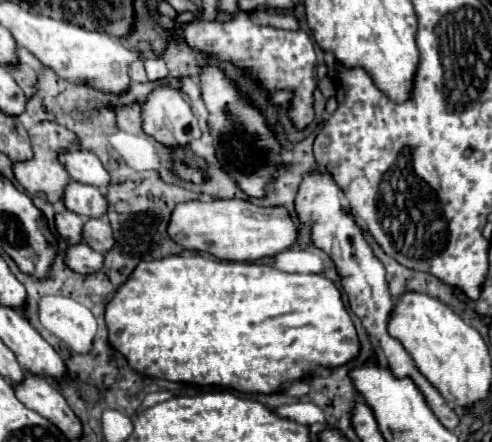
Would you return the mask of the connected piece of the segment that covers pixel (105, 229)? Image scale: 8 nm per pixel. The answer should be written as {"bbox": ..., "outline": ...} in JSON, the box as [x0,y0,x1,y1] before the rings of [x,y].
{"bbox":[82,216,112,254],"outline":[[[106,216],[88,218],[84,222],[82,242],[102,254],[104,254],[104,250],[110,250],[112,248],[112,228],[108,226],[108,218]]]}

